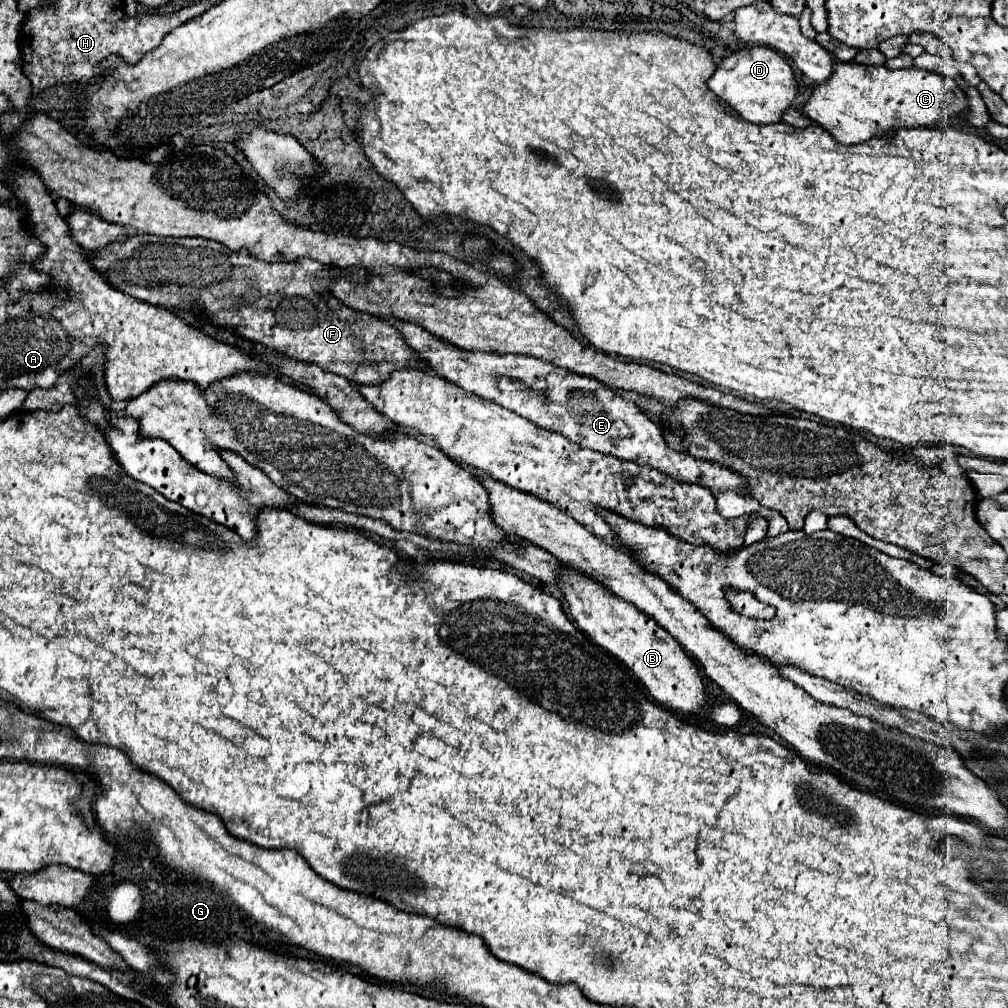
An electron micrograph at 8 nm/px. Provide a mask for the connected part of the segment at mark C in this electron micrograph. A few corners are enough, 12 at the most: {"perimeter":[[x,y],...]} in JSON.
{"perimeter":[[835,62],[803,114],[841,144],[967,110],[921,68]]}

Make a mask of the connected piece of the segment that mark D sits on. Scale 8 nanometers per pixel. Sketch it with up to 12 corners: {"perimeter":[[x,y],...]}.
{"perimeter":[[767,46],[723,58],[707,88],[743,120],[779,122],[797,96]]}

